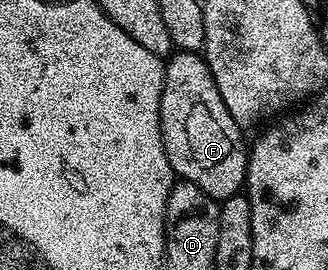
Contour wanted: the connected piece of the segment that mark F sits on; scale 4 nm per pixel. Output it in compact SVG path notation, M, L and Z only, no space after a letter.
M178 50L165 61L165 65L160 98L160 130L164 150L175 177L181 178L185 183L200 186L204 194L219 202L239 195L246 182L248 144L247 141L242 141L243 129L232 118L232 114L228 114L228 106L224 106L224 98L220 98L220 90L216 90L216 82L212 78L212 70L206 64L205 55Z

